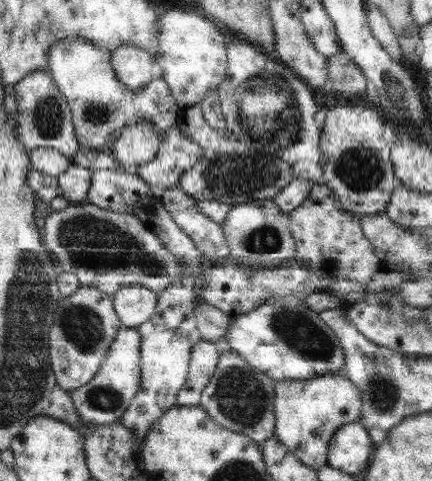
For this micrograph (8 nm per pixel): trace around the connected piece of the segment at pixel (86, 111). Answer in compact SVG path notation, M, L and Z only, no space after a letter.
M72 36L54 40L47 55L48 74L56 82L60 93L67 99L78 143L82 147L108 150L121 129L128 124L146 122L158 135L165 129L177 126L182 109L170 93L162 78L152 79L142 92L135 93L126 87L111 66L111 52L96 47L83 37Z

